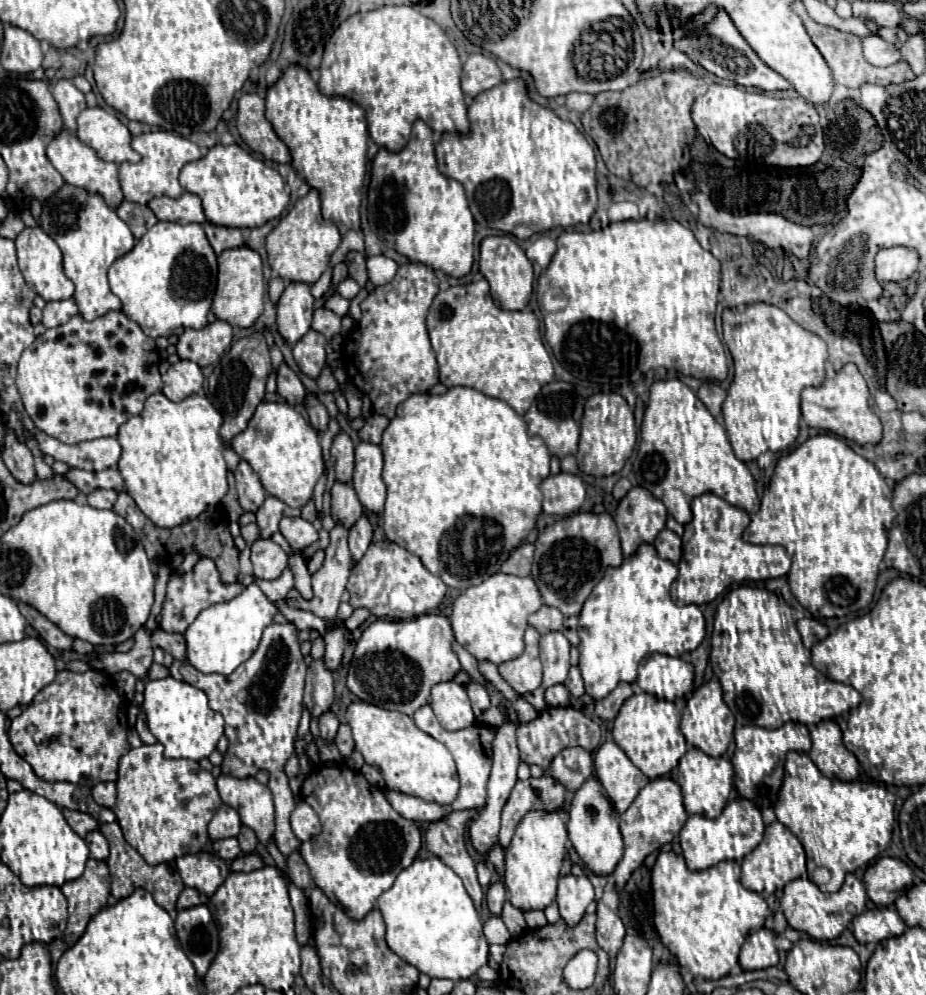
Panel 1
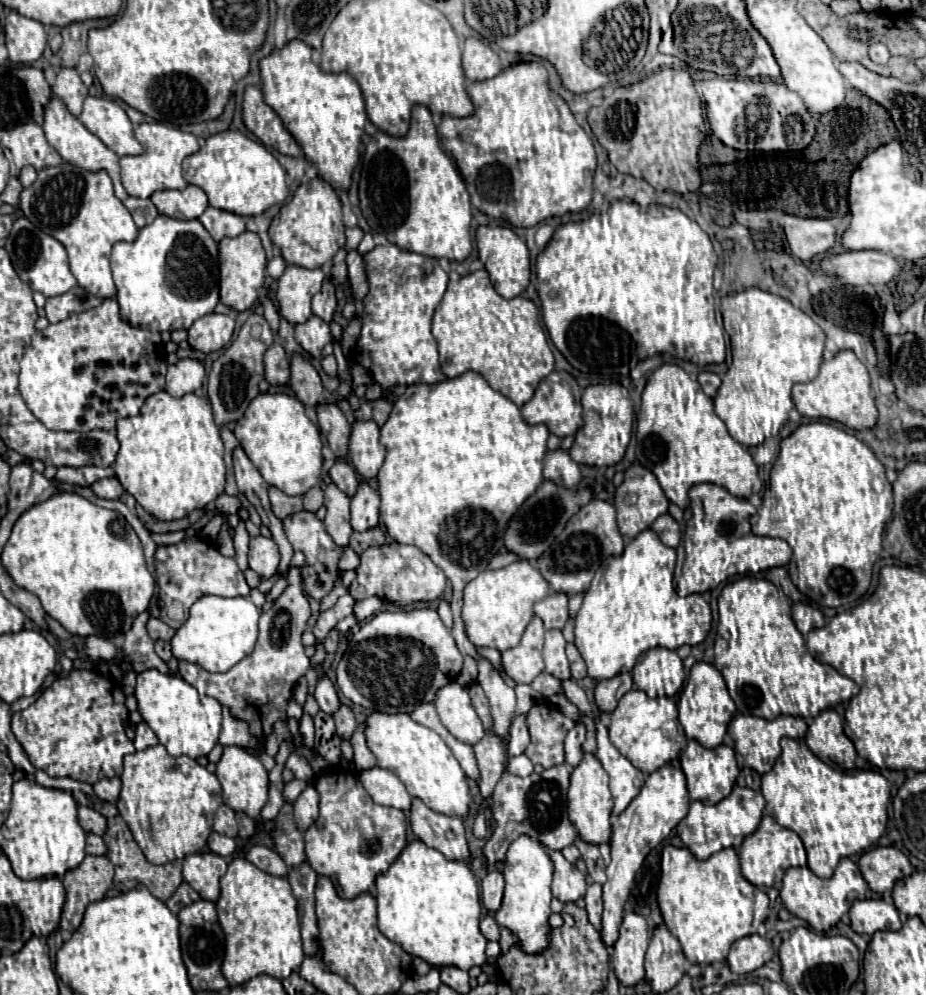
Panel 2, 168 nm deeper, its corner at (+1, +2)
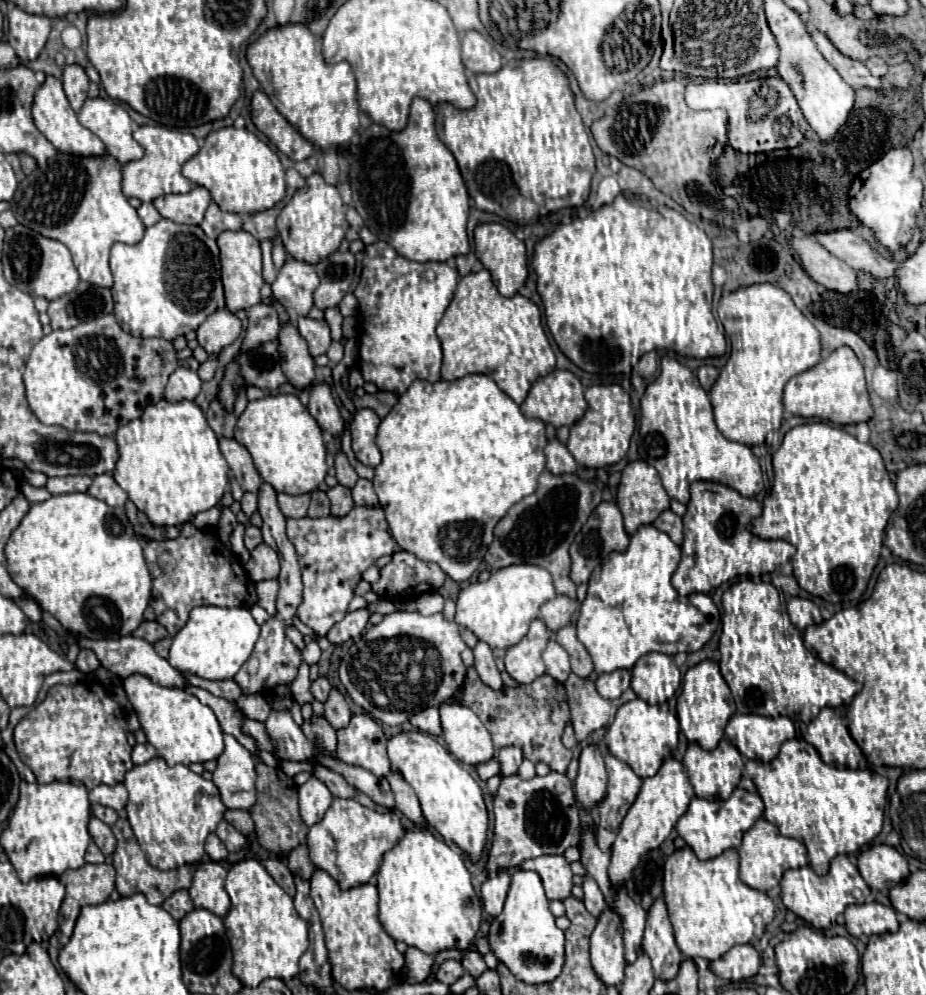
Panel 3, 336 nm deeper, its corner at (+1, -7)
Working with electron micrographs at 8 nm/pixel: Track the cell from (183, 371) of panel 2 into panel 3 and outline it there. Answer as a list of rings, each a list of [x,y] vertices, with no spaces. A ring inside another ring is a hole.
[[[176,368],[166,384],[164,398],[168,402],[180,402],[180,400],[194,400],[200,394],[202,380],[196,372],[190,368]]]

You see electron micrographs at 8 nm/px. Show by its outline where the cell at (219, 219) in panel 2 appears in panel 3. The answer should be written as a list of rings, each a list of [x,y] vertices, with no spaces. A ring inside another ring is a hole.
[[[214,202],[208,206],[206,210],[206,216],[200,224],[200,228],[206,232],[206,236],[210,238],[218,238],[222,232],[226,230],[240,230],[242,228],[242,218],[238,214],[228,214],[228,212],[222,212]]]

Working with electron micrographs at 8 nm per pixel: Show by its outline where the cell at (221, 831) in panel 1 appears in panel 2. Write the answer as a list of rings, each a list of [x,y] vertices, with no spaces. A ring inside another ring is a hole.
[[[226,805],[218,807],[216,811],[216,819],[214,819],[214,831],[222,833],[222,835],[228,835],[228,837],[238,837],[238,827],[236,827],[236,817],[234,817],[234,811]]]

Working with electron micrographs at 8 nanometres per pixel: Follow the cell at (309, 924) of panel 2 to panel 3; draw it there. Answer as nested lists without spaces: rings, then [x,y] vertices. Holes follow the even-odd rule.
[[[302,844],[302,846],[298,846],[296,850],[290,852],[290,856],[288,856],[288,868],[290,868],[290,872],[296,878],[302,878],[302,880],[310,880],[312,878],[312,874],[314,874],[316,868],[312,866],[312,862],[308,858],[306,844]]]

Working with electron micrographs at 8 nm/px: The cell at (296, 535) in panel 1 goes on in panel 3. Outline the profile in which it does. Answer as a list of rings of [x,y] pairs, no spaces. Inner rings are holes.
[[[354,506],[344,518],[290,518],[286,528],[296,548],[304,580],[304,600],[298,606],[298,618],[318,636],[326,636],[328,630],[346,616],[348,602],[354,596],[362,572],[370,568],[376,558],[392,554],[396,542],[388,532],[382,508]]]

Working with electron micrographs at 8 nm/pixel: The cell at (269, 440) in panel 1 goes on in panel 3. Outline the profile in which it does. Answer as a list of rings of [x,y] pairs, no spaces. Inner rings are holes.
[[[294,394],[266,396],[248,402],[236,422],[234,440],[250,452],[258,474],[276,492],[286,492],[290,496],[310,494],[324,482],[328,466],[322,430]]]

